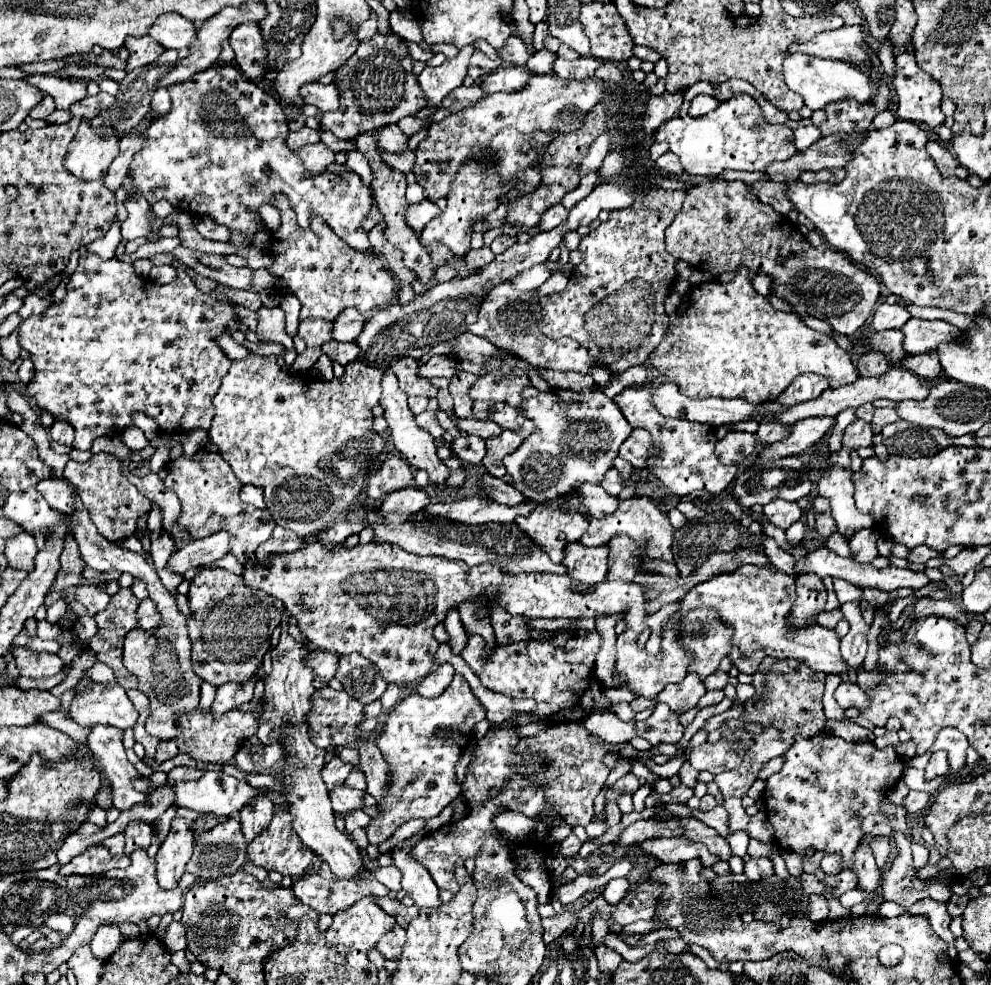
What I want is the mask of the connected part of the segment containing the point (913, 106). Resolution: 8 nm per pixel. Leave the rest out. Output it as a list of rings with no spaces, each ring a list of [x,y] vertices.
[[[903,51],[895,55],[895,77],[893,77],[893,87],[897,91],[897,115],[903,121],[913,121],[913,123],[925,123],[927,127],[935,129],[939,125],[943,125],[945,115],[941,113],[941,101],[943,101],[943,91],[939,87],[939,83],[935,83],[931,79],[931,75],[927,75],[917,63],[915,63],[915,55],[911,51]]]

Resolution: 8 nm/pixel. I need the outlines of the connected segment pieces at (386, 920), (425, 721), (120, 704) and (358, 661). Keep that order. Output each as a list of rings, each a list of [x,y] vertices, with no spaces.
[[[365,897],[361,901],[357,901],[353,907],[349,907],[343,913],[337,913],[333,917],[331,927],[325,931],[325,943],[327,943],[327,959],[331,959],[331,963],[341,965],[345,963],[347,955],[351,951],[369,951],[375,947],[377,939],[391,931],[391,927],[395,927],[395,917],[387,915],[373,897]]]
[[[455,675],[451,685],[435,699],[411,693],[395,709],[389,711],[381,733],[375,743],[391,767],[391,787],[383,793],[383,803],[377,805],[379,817],[367,825],[367,839],[371,845],[387,841],[397,827],[409,819],[437,817],[451,801],[461,795],[461,785],[455,777],[455,763],[463,747],[455,741],[469,741],[477,721],[485,719],[485,709],[471,693],[463,675]]]
[[[97,683],[95,687],[87,687],[81,697],[71,701],[67,715],[81,727],[103,723],[123,731],[137,721],[137,709],[119,683]]]
[[[359,653],[339,657],[339,669],[335,677],[341,681],[347,695],[365,705],[377,701],[387,689],[379,669]]]

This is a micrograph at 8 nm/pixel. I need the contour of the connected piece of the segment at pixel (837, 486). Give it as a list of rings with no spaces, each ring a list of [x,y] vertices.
[[[837,465],[829,471],[829,475],[825,475],[825,471],[821,471],[817,489],[819,489],[821,497],[829,499],[833,517],[837,521],[839,535],[843,535],[845,539],[851,539],[851,535],[855,535],[855,531],[873,527],[873,519],[869,515],[863,515],[855,507],[855,501],[853,501],[855,485],[847,471],[841,471]]]

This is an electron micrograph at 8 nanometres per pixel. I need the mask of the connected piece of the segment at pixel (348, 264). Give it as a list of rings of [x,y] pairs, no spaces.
[[[275,195],[273,207],[279,209],[279,213],[281,213],[281,225],[279,225],[279,229],[275,233],[271,233],[271,239],[269,239],[267,253],[273,257],[269,273],[275,275],[281,281],[279,291],[293,293],[301,301],[301,319],[311,317],[311,319],[333,321],[339,315],[339,311],[343,311],[347,307],[353,307],[359,313],[365,313],[365,311],[371,311],[371,309],[377,309],[377,307],[383,307],[383,305],[389,305],[391,301],[395,301],[399,281],[393,277],[393,273],[383,269],[383,263],[375,253],[355,251],[345,241],[335,237],[331,227],[327,227],[321,217],[321,225],[319,225],[319,217],[311,217],[309,229],[301,229],[297,225],[295,211],[287,203],[285,195]]]

